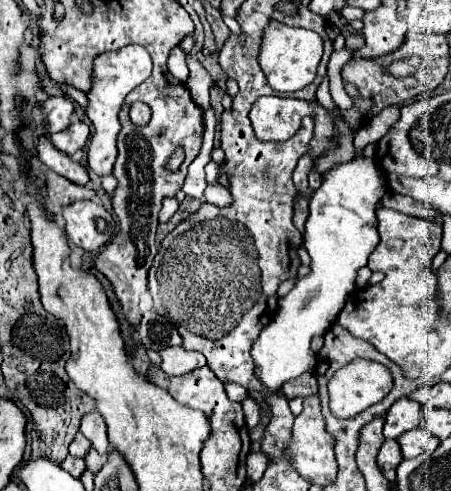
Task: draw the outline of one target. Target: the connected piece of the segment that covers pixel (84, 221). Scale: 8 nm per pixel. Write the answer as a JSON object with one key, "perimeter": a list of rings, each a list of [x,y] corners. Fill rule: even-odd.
{"perimeter":[[[99,199],[75,201],[63,207],[67,237],[85,251],[105,247],[115,235],[115,219],[105,211]]]}

